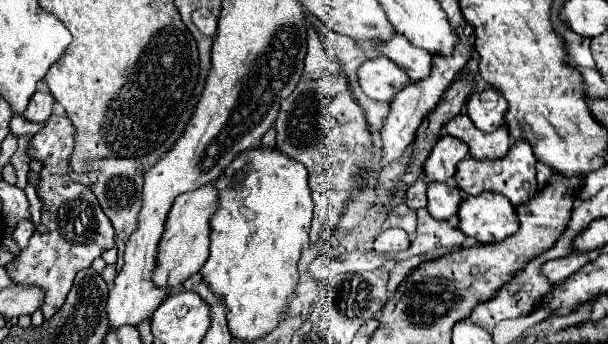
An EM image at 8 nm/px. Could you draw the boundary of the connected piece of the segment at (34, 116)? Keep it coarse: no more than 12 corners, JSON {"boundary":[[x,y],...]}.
{"boundary":[[35,93],[23,113],[27,121],[43,123],[51,117],[55,99]]}

